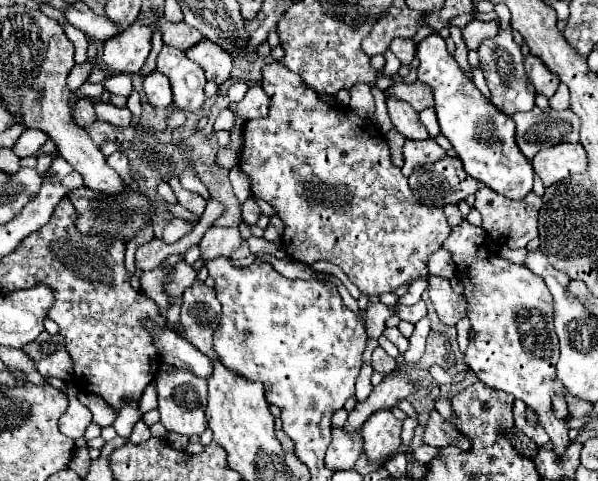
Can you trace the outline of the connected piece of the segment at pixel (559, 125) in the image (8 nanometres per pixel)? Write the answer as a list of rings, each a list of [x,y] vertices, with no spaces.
[[[535,107],[527,113],[513,115],[515,121],[515,139],[525,157],[533,157],[541,147],[551,147],[559,143],[577,143],[579,141],[579,117],[571,111],[555,111],[553,107],[541,109]]]

